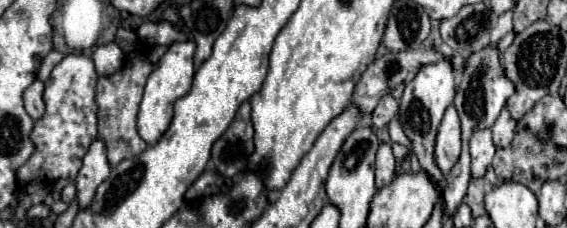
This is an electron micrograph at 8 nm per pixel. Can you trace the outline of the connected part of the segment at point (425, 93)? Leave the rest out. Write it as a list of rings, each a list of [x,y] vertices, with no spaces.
[[[443,54],[439,62],[435,64],[427,64],[419,70],[419,74],[411,80],[411,92],[413,92],[413,98],[415,100],[401,100],[401,108],[399,108],[399,114],[401,114],[401,122],[403,122],[403,128],[405,128],[405,134],[407,138],[411,140],[411,150],[417,154],[421,166],[425,172],[429,172],[437,186],[439,186],[439,192],[443,190],[445,186],[445,178],[441,174],[441,170],[435,166],[435,158],[433,158],[433,148],[435,148],[435,136],[437,136],[437,126],[445,114],[445,108],[453,102],[453,96],[455,96],[455,80],[453,80],[453,64],[451,64],[451,56],[449,54]]]

